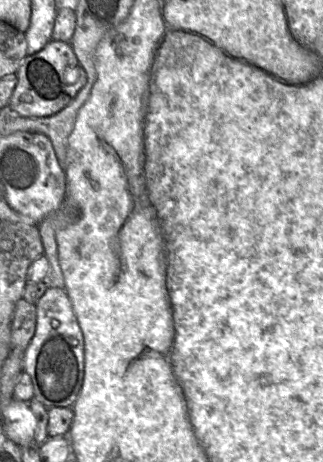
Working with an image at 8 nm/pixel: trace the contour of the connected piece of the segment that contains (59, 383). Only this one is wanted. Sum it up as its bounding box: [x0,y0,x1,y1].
[23,287,84,409]

